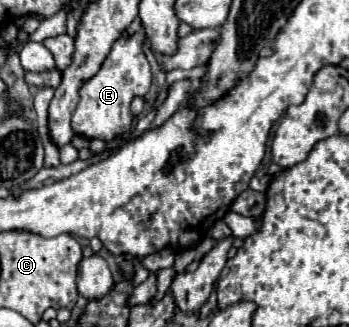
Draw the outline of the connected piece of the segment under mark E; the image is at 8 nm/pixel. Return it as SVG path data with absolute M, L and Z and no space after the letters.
M122 32L122 36L112 44L108 56L104 58L96 76L80 86L80 102L72 116L72 130L84 138L102 138L106 142L114 140L132 128L130 102L138 94L146 94L152 84L150 64L142 50L146 36L144 32L134 32L132 36Z

